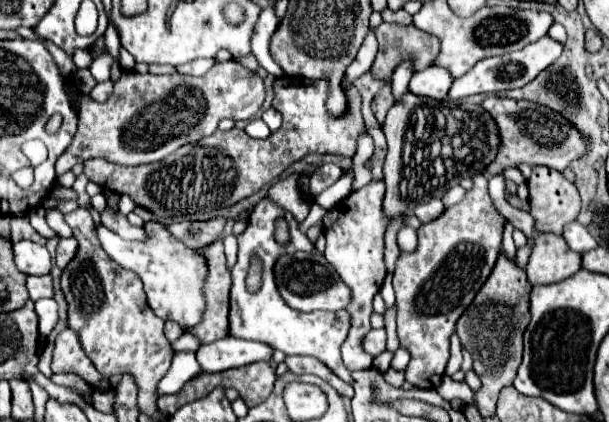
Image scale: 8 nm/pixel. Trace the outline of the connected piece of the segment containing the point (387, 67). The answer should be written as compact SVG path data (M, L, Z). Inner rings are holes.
M381 23L381 47L371 67L375 79L389 81L401 61L411 59L413 71L423 71L433 63L439 53L439 39L419 31L415 25ZM393 27L393 29L391 29ZM399 27L399 29L397 29Z

